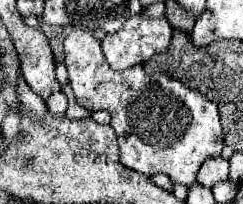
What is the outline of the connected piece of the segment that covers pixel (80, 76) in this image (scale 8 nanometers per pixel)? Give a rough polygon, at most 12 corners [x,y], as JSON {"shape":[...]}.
{"shape":[[65,39],[77,103],[109,111],[119,163],[189,187],[221,153],[217,105]]}

